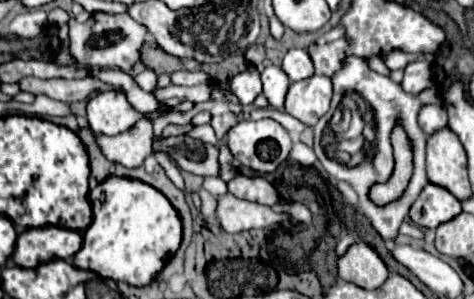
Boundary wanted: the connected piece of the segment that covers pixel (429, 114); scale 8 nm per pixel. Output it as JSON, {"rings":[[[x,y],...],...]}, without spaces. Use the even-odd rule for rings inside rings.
{"rings":[[[436,104],[434,106],[424,106],[418,114],[418,124],[420,124],[420,128],[426,136],[432,136],[438,130],[446,128],[448,116],[446,116],[444,106],[436,106]]]}

